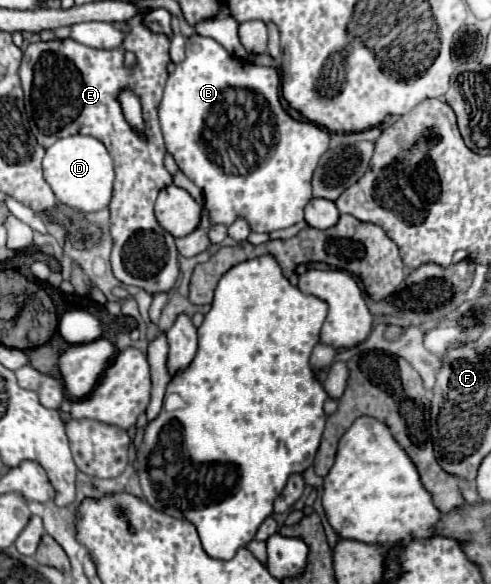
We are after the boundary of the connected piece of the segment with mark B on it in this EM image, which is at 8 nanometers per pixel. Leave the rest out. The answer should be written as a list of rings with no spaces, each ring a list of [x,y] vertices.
[[[192,35],[186,41],[186,59],[168,75],[158,107],[166,149],[174,155],[184,175],[204,193],[204,207],[212,225],[232,225],[244,219],[252,231],[270,233],[292,227],[304,219],[304,207],[312,199],[310,179],[318,159],[326,153],[330,131],[314,123],[292,119],[278,99],[280,77],[274,67],[260,67],[232,57],[214,39]]]

